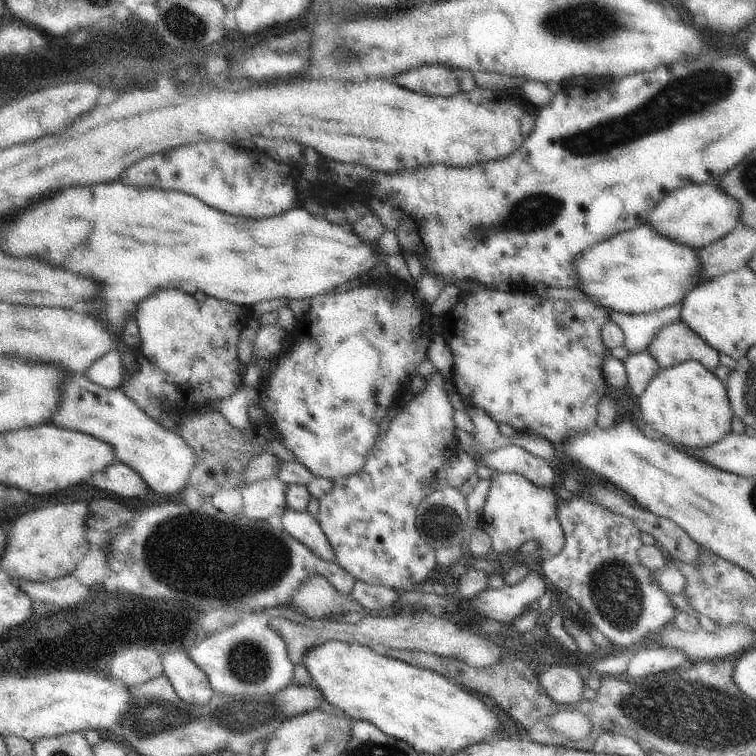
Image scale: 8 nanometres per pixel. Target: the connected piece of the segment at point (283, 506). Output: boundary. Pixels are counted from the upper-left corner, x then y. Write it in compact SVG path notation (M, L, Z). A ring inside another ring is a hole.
M277 477L261 479L244 487L242 514L258 521L267 521L270 516L283 516L288 508L285 500L288 488Z

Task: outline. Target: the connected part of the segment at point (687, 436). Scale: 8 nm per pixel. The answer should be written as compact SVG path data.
M685 361L658 372L639 399L644 422L688 450L709 448L731 432L734 414L726 388L700 362Z

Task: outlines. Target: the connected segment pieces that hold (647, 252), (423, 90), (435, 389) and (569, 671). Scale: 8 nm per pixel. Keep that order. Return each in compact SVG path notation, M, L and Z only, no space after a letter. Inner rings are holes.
M644 223L593 245L574 262L574 268L580 278L578 289L586 298L625 314L650 313L683 300L702 272L697 250L662 238Z
M442 64L438 66L418 66L408 70L406 74L394 76L394 82L402 88L420 92L420 94L434 94L434 96L454 96L460 94L460 80L451 72L450 68Z
M438 373L427 376L426 388L403 404L405 407L392 420L387 420L381 436L367 455L366 463L357 474L333 482L329 494L320 499L317 522L333 549L337 564L354 576L356 581L384 586L398 592L415 591L436 568L436 550L426 545L416 525L418 506L435 490L435 477L447 460L460 453L459 440L454 436L455 410L448 399L445 380Z
M552 664L537 672L538 682L556 704L574 706L582 700L584 685L577 669L562 664Z

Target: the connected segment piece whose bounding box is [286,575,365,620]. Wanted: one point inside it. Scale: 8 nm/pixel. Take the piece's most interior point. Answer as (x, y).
(317, 598)

